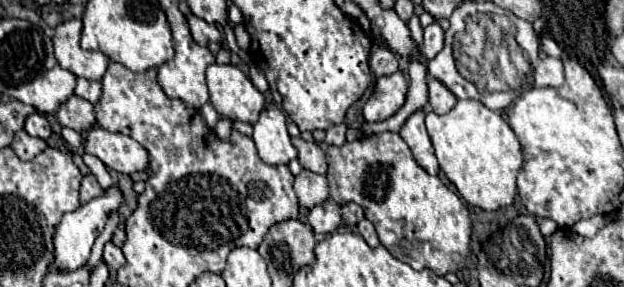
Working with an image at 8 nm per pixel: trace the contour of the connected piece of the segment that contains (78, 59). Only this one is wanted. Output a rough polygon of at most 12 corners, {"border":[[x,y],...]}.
{"border":[[82,21],[54,29],[60,67],[88,81],[100,81],[110,59],[80,47]]}

